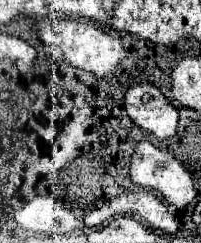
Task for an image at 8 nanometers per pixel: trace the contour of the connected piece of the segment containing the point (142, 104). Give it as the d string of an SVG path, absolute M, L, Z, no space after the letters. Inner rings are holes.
M151 82L133 84L125 92L125 112L141 128L157 138L171 138L177 130L177 108L167 102Z

